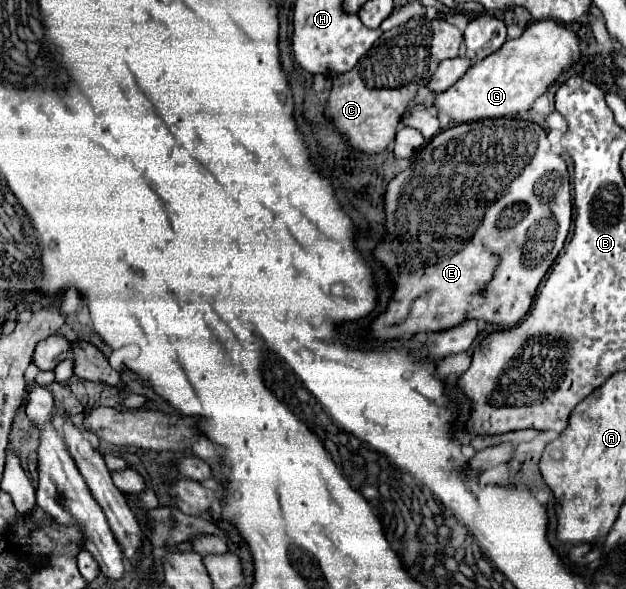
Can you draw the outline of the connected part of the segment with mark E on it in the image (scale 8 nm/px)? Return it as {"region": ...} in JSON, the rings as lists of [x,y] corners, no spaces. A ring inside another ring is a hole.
{"region":[[[502,117],[462,123],[438,133],[412,157],[410,167],[388,183],[384,213],[386,235],[374,249],[374,257],[386,269],[394,289],[388,307],[366,329],[368,339],[438,333],[470,319],[508,329],[530,311],[540,281],[568,237],[572,223],[568,169],[564,159],[552,153],[546,131],[532,121]]]}

